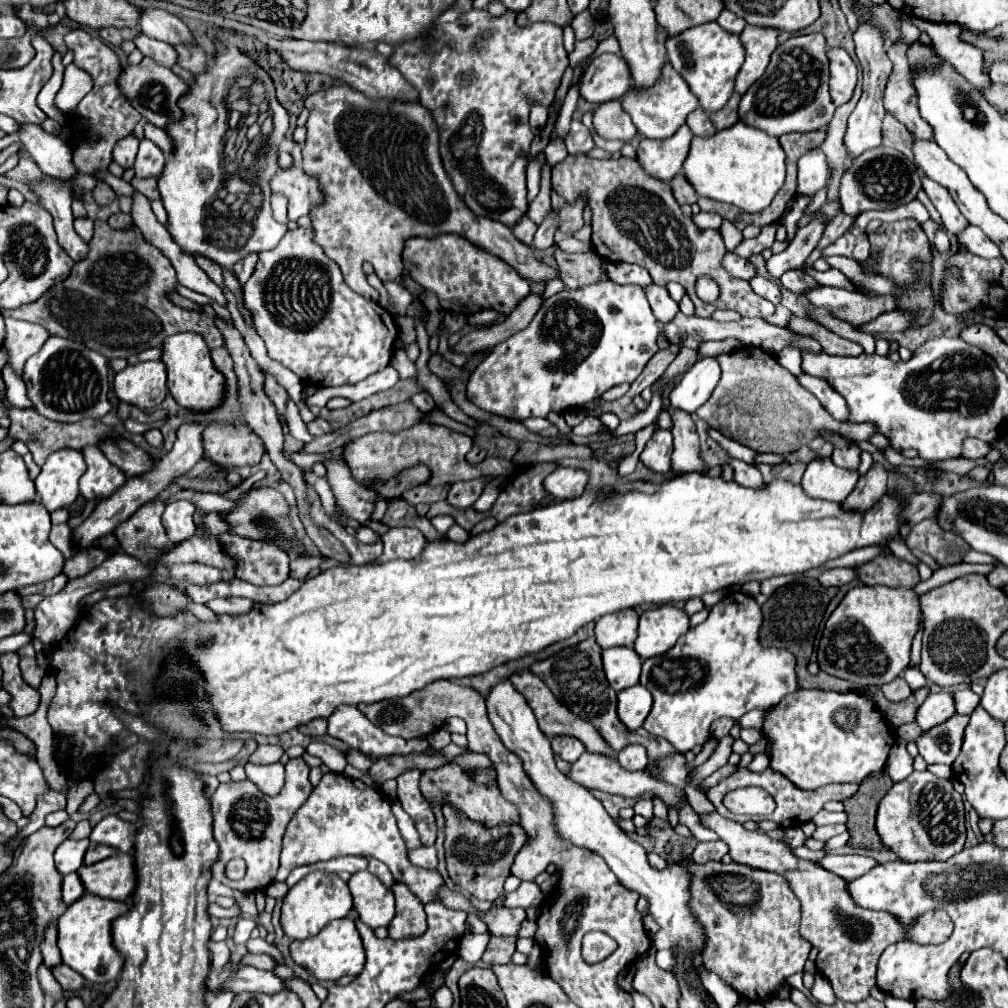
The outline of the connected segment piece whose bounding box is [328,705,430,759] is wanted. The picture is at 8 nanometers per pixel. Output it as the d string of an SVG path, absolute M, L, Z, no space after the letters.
M338 707L328 717L328 735L344 741L348 747L364 753L370 759L376 759L380 755L410 755L426 751L430 745L426 739L412 739L406 741L402 737L390 737L384 735L374 723L370 723L358 707Z

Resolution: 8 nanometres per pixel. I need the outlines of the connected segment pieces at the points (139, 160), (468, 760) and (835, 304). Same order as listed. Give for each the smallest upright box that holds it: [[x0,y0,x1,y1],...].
[[134,139,166,179],[456,753,494,769],[806,287,896,327]]

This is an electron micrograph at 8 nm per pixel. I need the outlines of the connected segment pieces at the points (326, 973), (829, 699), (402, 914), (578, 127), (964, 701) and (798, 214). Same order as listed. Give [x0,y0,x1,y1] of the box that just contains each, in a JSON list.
[[290,917,366,981],[764,689,896,791],[388,881,426,939],[566,121,594,155],[954,689,980,715],[782,199,810,241]]

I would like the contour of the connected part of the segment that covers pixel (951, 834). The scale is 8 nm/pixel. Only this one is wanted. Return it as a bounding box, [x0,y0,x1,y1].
[876,771,966,861]

